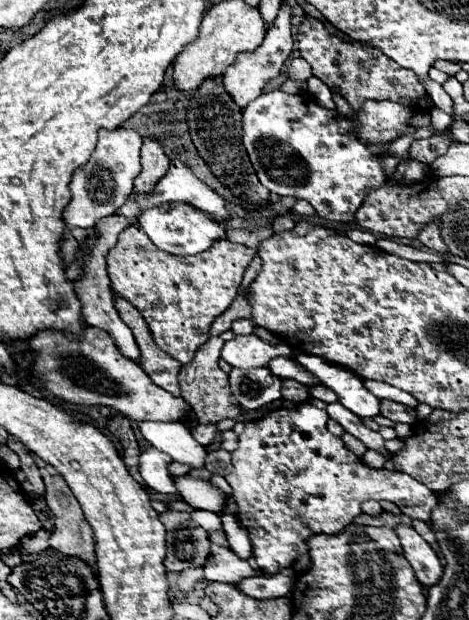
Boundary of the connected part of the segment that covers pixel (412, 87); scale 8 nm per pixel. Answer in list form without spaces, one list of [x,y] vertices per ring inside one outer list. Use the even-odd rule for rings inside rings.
[[[305,17],[297,35],[301,57],[313,67],[313,75],[319,77],[331,89],[337,89],[353,107],[359,107],[363,99],[407,99],[419,111],[417,99],[425,95],[423,85],[415,77],[413,71],[399,67],[393,59],[387,59],[381,51],[371,49],[371,45],[363,45],[359,41],[343,41],[333,37],[321,19]]]

